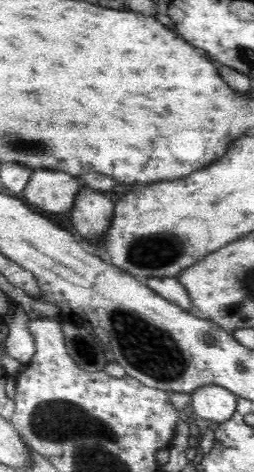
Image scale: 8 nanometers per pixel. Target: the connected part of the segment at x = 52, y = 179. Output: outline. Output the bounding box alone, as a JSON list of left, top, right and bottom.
[23,169,82,213]

